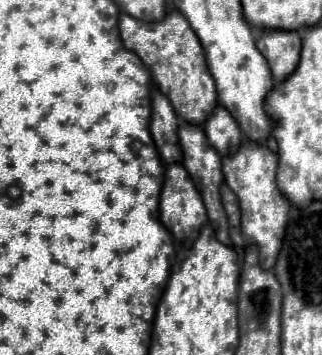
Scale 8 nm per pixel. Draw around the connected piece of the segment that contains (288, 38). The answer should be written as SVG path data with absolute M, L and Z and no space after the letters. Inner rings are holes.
M263 31L257 49L265 55L275 79L285 79L293 67L297 67L297 55L301 55L299 31Z

